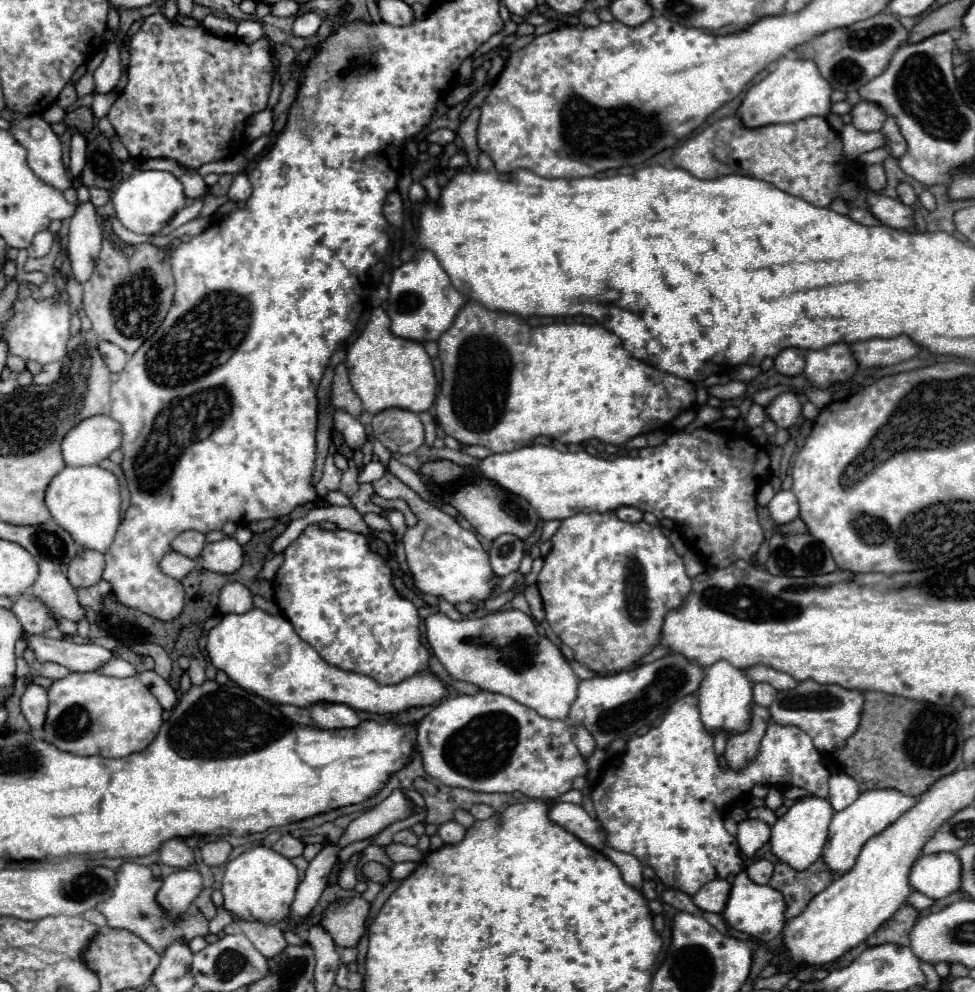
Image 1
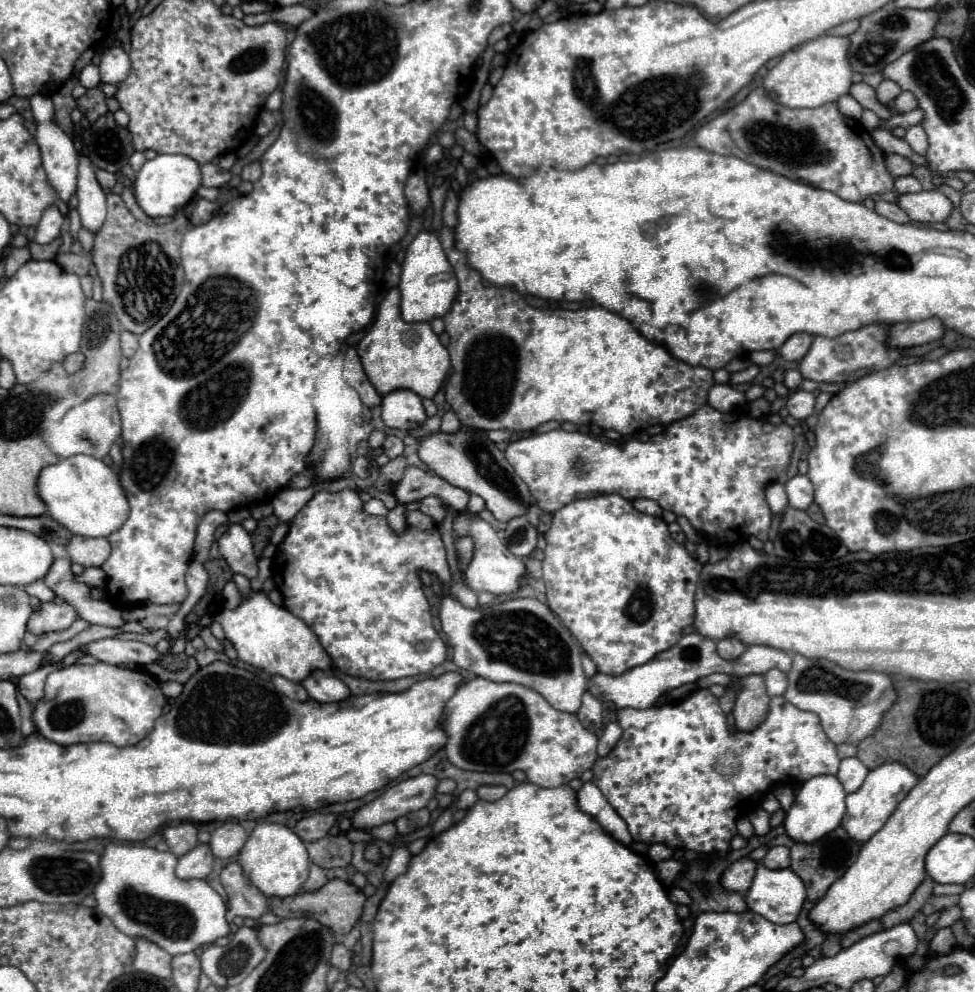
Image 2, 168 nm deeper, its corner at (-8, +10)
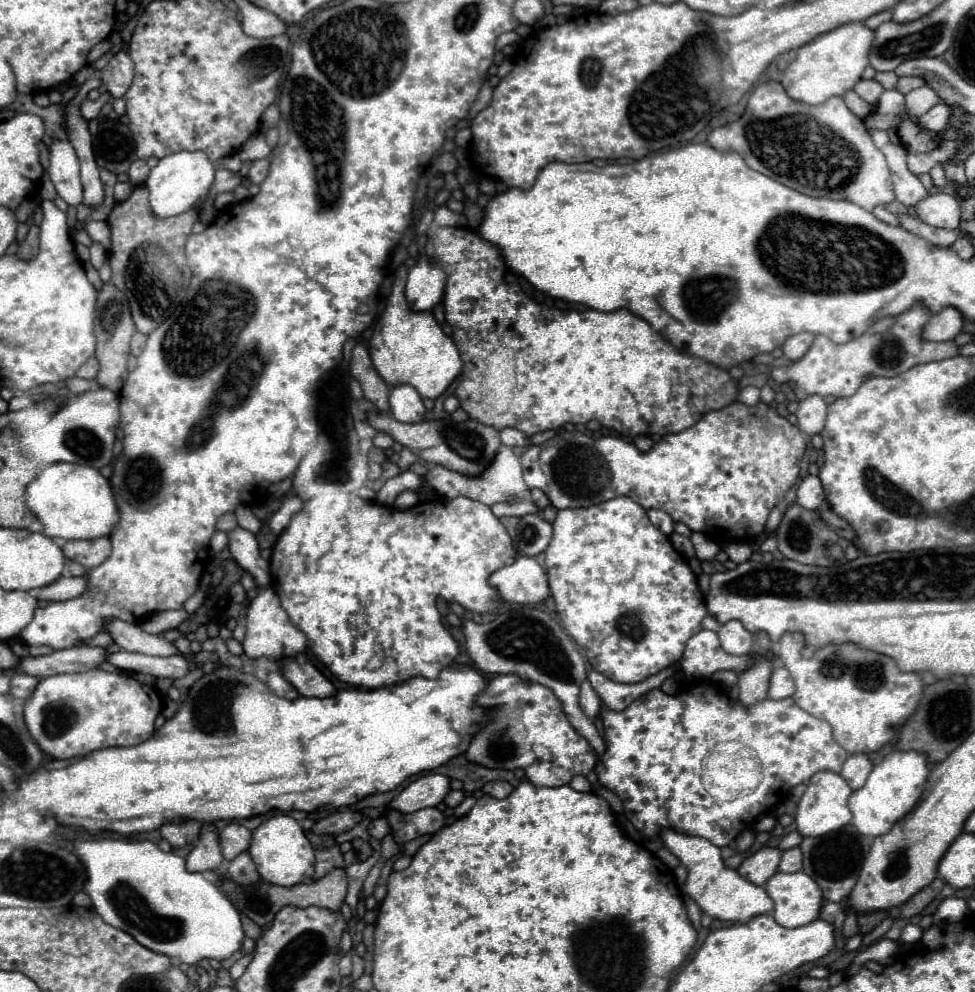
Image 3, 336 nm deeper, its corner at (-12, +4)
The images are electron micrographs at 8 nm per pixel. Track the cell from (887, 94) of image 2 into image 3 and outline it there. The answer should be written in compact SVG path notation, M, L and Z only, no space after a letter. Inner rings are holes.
M899 78L899 82L897 82L897 90L901 92L901 94L907 94L907 92L911 92L913 88L919 88L919 86L923 86L925 82L921 80L921 78Z

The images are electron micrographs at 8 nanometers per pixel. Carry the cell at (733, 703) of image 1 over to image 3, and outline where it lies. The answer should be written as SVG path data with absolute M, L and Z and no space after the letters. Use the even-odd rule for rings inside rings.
M737 620L723 624L717 634L719 634L719 642L723 644L725 652L741 656L741 654L747 654L753 650L753 634L747 632L743 628L743 624Z

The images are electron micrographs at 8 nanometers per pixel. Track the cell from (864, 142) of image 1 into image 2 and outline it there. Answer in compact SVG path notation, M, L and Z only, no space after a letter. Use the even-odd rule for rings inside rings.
M915 108L911 112L905 112L905 114L899 114L899 116L893 116L889 122L881 122L881 126L893 130L895 126L903 126L903 128L909 128L909 126L915 126L915 124L921 124L923 122L923 110Z

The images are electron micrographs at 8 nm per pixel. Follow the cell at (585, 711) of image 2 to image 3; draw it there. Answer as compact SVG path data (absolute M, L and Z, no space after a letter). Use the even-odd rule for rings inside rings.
M585 680L581 684L581 710L587 714L587 718L595 720L601 714L601 700L595 694L595 690L591 688L589 680Z

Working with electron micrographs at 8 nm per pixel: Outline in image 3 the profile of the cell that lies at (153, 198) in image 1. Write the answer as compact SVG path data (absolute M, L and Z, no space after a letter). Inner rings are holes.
M175 152L159 160L155 168L151 168L149 178L145 182L149 190L149 204L155 216L171 218L183 214L191 208L199 208L207 198L207 192L215 178L215 164L203 152Z

